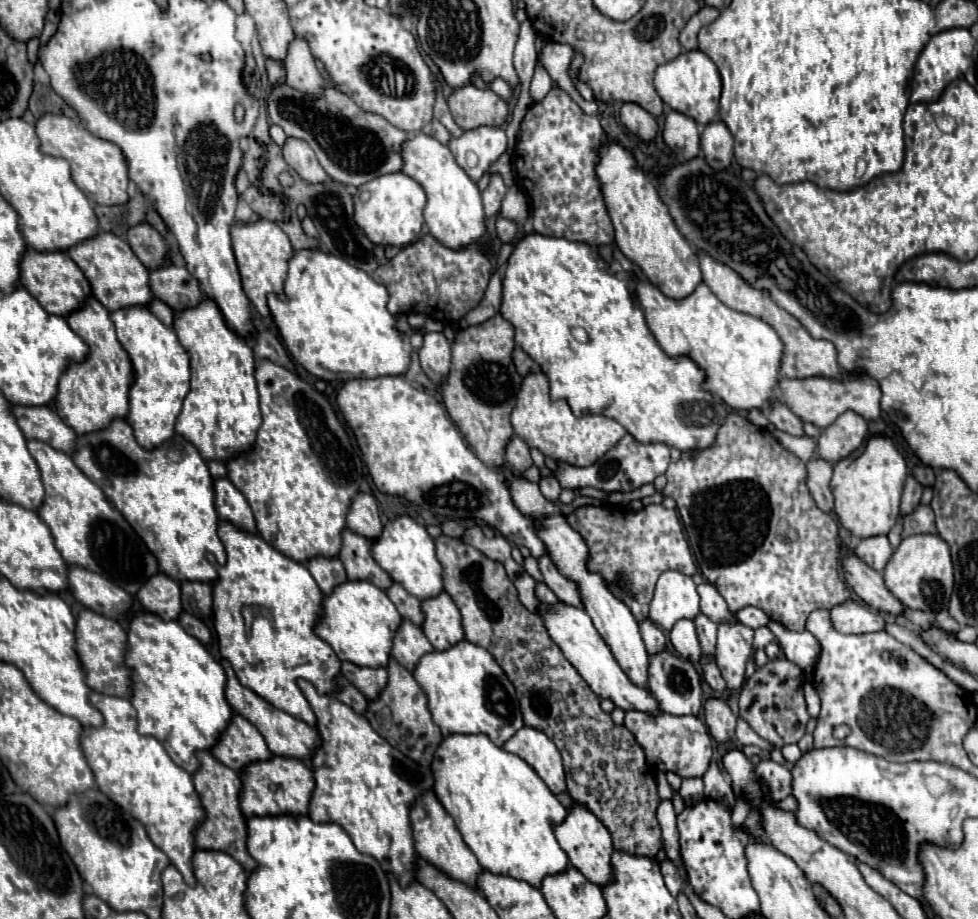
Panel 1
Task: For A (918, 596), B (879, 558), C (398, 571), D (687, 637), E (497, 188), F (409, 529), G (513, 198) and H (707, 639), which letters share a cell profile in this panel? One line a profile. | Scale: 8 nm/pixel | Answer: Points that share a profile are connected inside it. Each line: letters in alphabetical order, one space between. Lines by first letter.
A
B
C F
D
E
G
H

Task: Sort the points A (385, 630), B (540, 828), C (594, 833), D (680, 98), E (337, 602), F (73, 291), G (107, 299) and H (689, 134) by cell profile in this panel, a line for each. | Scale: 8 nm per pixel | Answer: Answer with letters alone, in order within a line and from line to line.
A E
B
C
D
F
G
H

